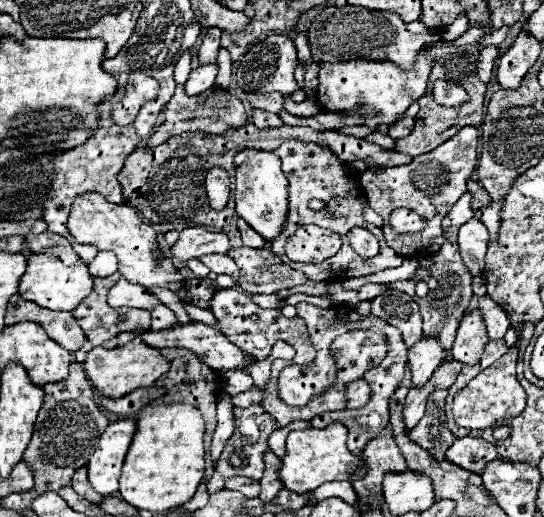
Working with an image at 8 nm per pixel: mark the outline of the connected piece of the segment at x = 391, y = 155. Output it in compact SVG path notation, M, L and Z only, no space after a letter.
M248 120L246 126L242 126L242 130L232 130L230 134L224 134L224 136L192 132L192 134L174 136L156 148L148 148L148 146L136 148L130 154L128 162L124 164L122 174L118 174L124 202L128 206L134 206L142 214L142 220L152 222L152 224L170 222L170 224L186 224L186 226L206 226L206 228L216 228L216 230L224 228L234 216L234 202L228 202L228 206L220 212L208 206L206 194L204 194L206 172L212 166L222 166L226 170L234 168L232 160L238 150L244 150L244 148L276 150L276 146L280 146L282 140L294 138L300 138L304 142L318 142L330 148L344 162L364 160L368 166L402 166L412 160L412 156L408 154L382 150L380 146L354 138L354 136L344 136L336 132L318 132L310 127L289 125L283 125L282 128L260 129Z

